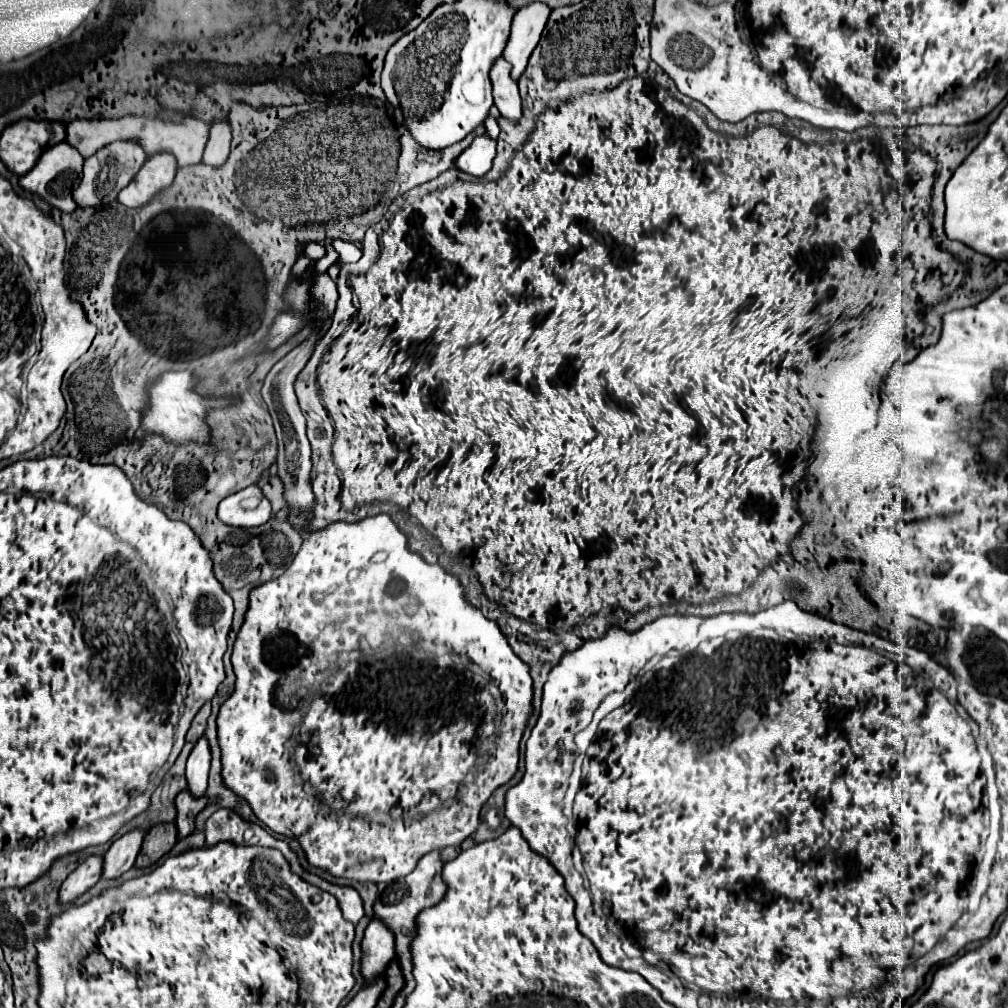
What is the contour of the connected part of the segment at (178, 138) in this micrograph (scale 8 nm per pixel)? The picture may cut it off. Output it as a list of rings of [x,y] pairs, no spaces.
[[[124,116],[124,118],[116,118],[116,120],[108,120],[108,118],[94,118],[94,120],[74,120],[68,124],[66,128],[66,142],[76,146],[78,152],[88,158],[92,156],[96,150],[100,150],[102,146],[114,142],[114,140],[138,140],[146,154],[156,154],[156,152],[170,152],[178,158],[178,166],[188,166],[194,162],[202,160],[204,154],[204,146],[208,140],[208,130],[210,126],[196,118],[196,116],[184,116],[180,122],[170,122],[170,120],[162,120],[162,118],[146,118],[146,116]]]

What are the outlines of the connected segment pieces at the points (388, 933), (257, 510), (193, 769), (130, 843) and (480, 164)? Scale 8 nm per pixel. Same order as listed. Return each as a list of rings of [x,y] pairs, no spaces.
[[[372,918],[362,940],[362,974],[366,982],[372,982],[378,974],[382,974],[394,954],[396,948],[392,930],[388,930],[380,918]]]
[[[248,486],[220,502],[218,518],[238,528],[262,526],[270,518],[270,502],[258,486]]]
[[[200,736],[192,754],[188,756],[186,764],[186,780],[188,780],[188,790],[194,796],[204,796],[206,792],[206,780],[208,780],[208,768],[210,768],[210,746],[208,738]]]
[[[134,828],[110,846],[110,850],[104,856],[104,878],[120,878],[120,874],[128,872],[134,866],[144,834],[144,830]]]
[[[488,134],[476,136],[474,142],[458,156],[456,168],[472,176],[484,176],[492,168],[492,160],[496,156],[496,140]]]

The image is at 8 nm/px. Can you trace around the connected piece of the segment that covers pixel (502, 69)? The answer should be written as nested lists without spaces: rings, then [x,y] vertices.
[[[500,56],[496,58],[492,70],[490,70],[490,78],[492,78],[492,96],[494,96],[494,104],[500,110],[500,114],[508,120],[520,120],[522,114],[522,100],[518,94],[518,84],[516,80],[512,80],[510,70],[508,70],[508,62]]]

